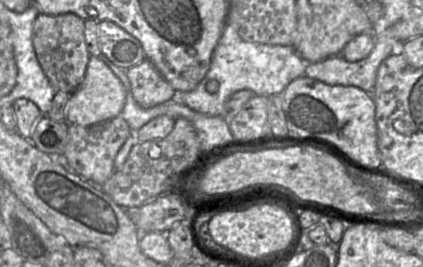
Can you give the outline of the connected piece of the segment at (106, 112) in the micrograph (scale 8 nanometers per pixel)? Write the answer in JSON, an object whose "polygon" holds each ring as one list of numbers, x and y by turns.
{"polygon":[[89,57,84,80,70,95,66,105,66,122,78,126,92,126,120,116,125,102,126,90,120,79,99,57]]}

